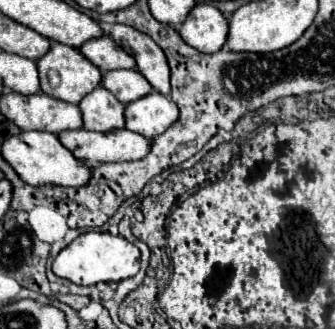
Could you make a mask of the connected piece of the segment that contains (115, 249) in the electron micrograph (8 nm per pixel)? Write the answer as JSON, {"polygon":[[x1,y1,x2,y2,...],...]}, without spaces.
{"polygon":[[88,231,76,237,68,247,64,247,58,257,54,259,52,271,66,281,72,281,76,285,96,285,106,281,122,281,132,275,136,275,140,269,140,251,120,235,110,233,96,233]]}

